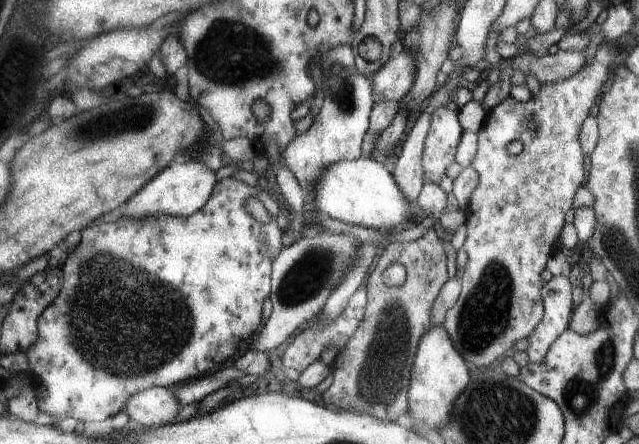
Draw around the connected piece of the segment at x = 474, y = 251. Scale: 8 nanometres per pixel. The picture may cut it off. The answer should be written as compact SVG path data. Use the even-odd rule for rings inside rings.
M602 41L591 62L582 65L569 78L549 86L540 84L538 92L531 94L527 102L517 102L507 96L488 112L482 129L477 132L477 150L469 166L477 173L478 179L465 209L467 236L462 246L467 253L467 262L461 276L461 292L442 323L457 353L467 364L485 368L503 356L517 340L527 338L540 324L543 301L539 274L551 254L557 232L564 226L564 214L573 206L573 194L585 178L581 166L583 150L577 138L579 126L588 116L601 86L609 78L609 68L619 49L620 46L612 41ZM531 124L537 124L535 132L529 130ZM513 140L518 140L523 146L515 156L506 152L506 145Z

